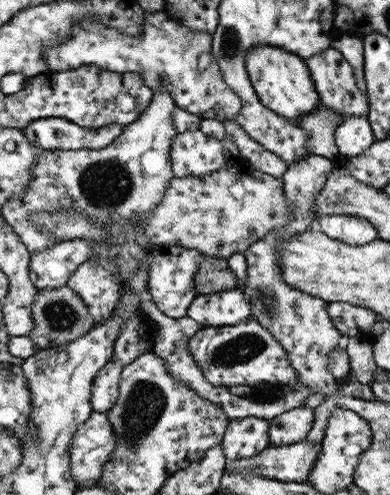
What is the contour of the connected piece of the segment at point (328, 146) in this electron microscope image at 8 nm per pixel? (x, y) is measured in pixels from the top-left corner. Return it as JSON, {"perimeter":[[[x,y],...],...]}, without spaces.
{"perimeter":[[[316,109],[311,115],[298,120],[296,125],[308,136],[308,157],[317,155],[333,159],[340,154],[335,132],[345,119],[340,112]]]}

